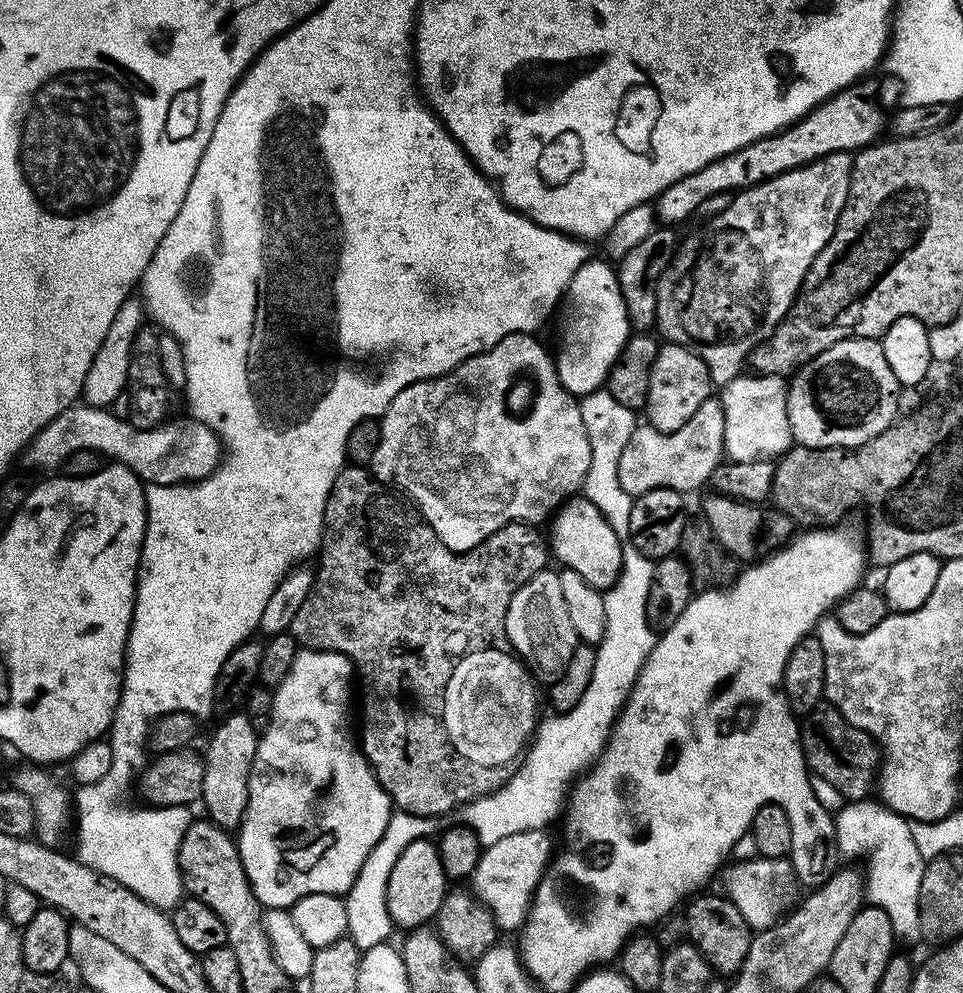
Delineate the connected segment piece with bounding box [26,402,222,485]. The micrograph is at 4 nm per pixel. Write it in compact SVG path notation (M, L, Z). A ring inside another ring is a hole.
M77 402L71 408L62 410L54 422L46 425L33 438L26 449L26 457L36 468L59 469L70 454L90 450L101 457L109 456L109 461L126 465L145 485L187 484L205 480L220 465L220 437L200 420L172 418L159 428L137 427L129 420L115 416L108 408L93 408L91 404Z

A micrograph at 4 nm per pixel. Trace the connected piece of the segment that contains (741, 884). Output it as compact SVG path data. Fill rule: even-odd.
M753 858L741 860L729 863L723 872L723 895L734 902L734 906L738 908L742 918L746 918L748 927L753 930L773 928L774 925L780 923L785 913L797 903L798 872L791 859L765 860Z

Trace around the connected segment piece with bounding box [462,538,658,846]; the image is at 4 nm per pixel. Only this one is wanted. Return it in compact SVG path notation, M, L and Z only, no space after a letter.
M627 538L621 539L620 550L620 578L606 592L606 627L596 648L594 674L590 678L590 686L586 686L586 694L582 694L582 702L578 702L574 710L552 714L549 720L541 719L519 761L520 769L490 795L463 805L463 823L474 830L481 845L510 838L510 834L534 832L548 826L544 824L555 818L559 808L561 811L570 785L587 772L604 751L604 745L608 743L608 737L628 700L628 693L636 684L646 658L652 653L658 636L648 623L644 600L650 588L653 561L641 556Z

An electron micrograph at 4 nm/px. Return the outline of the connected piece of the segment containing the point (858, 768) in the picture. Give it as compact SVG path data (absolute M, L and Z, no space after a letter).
M822 702L807 717L806 730L800 733L804 763L812 776L822 778L842 794L845 801L865 799L873 791L874 781L882 763L882 752L870 734L848 723L830 703Z

